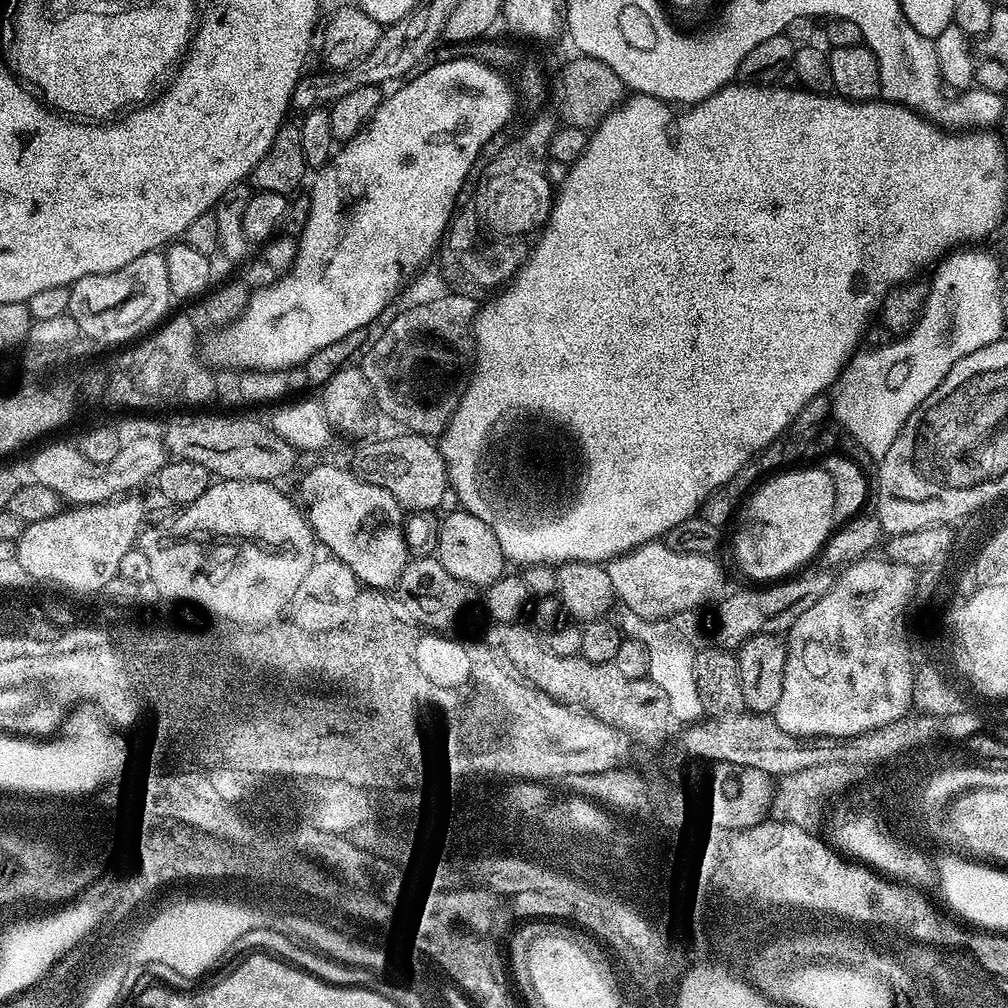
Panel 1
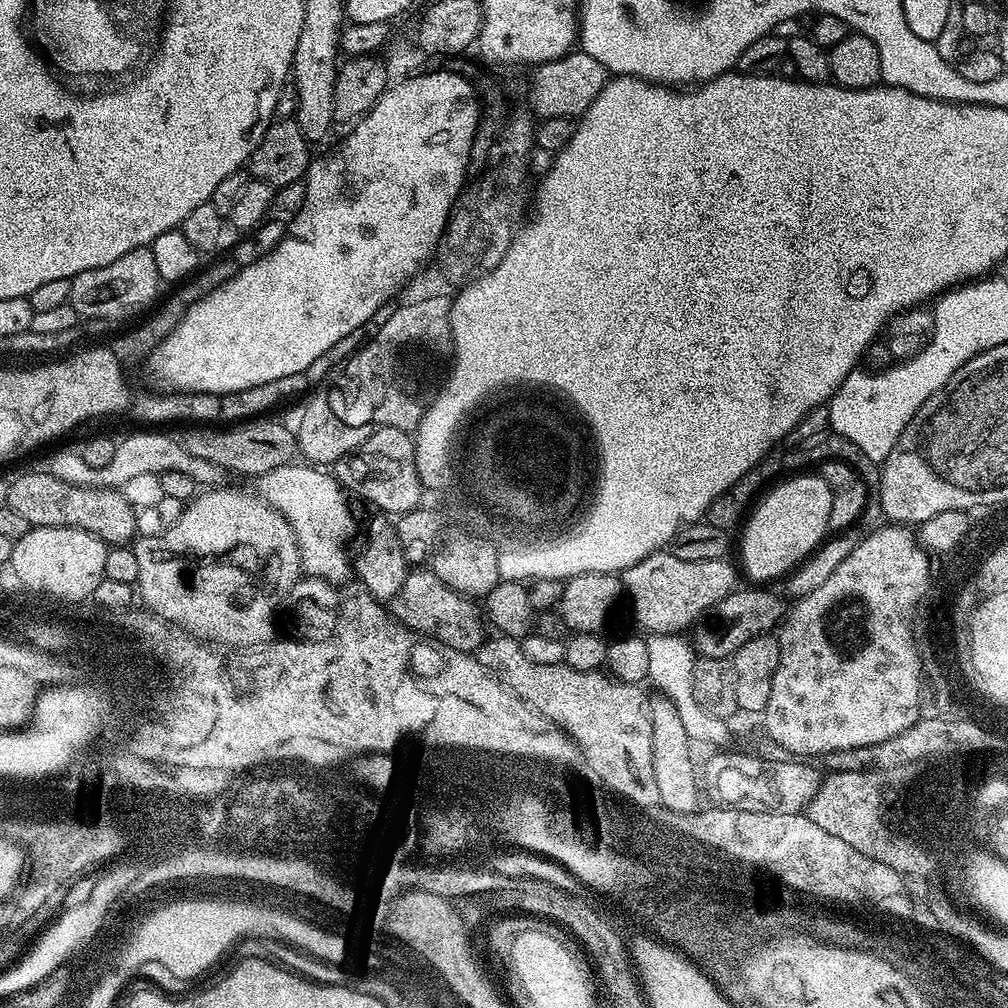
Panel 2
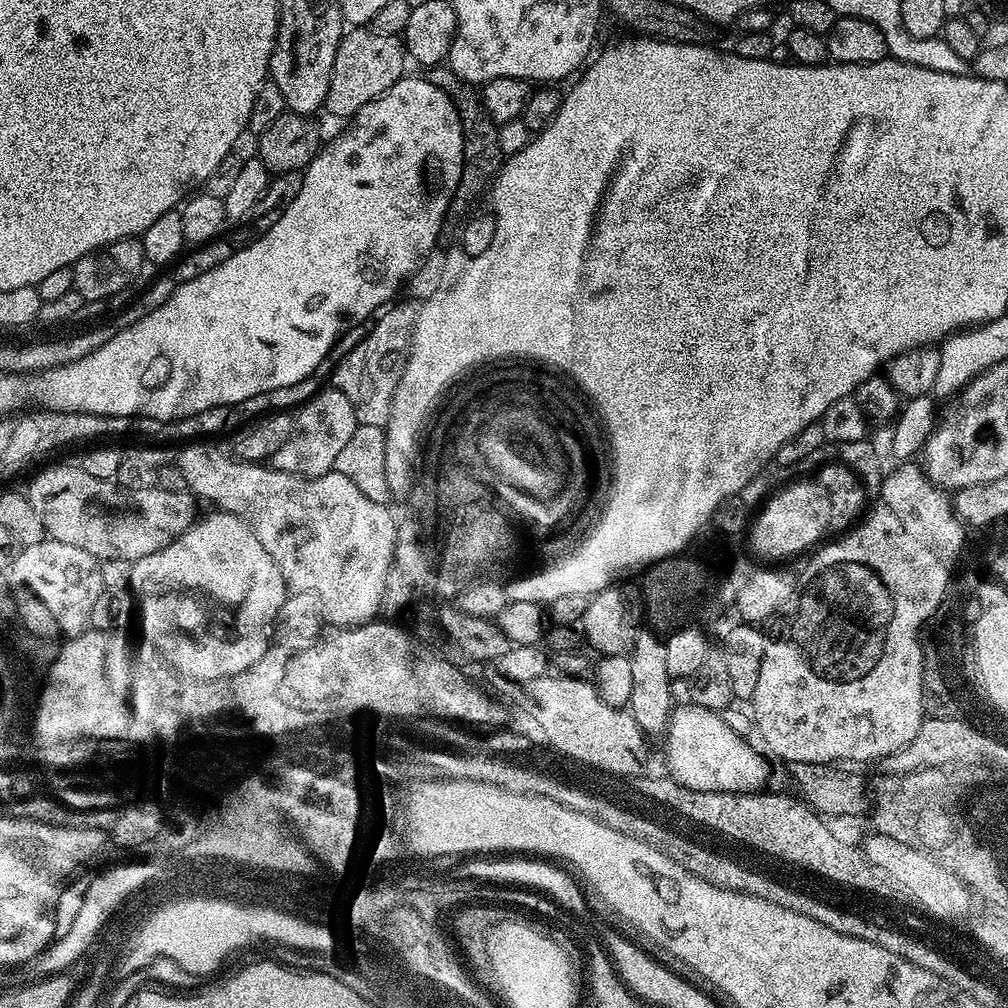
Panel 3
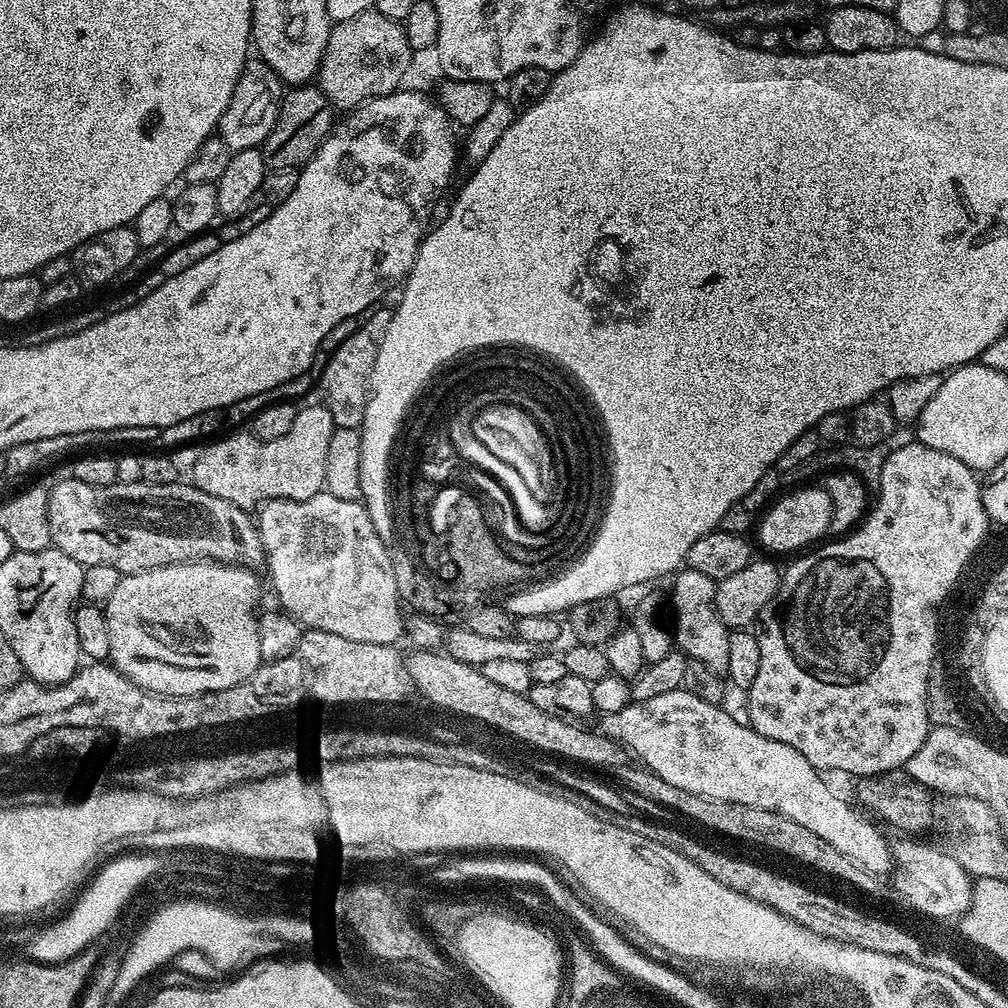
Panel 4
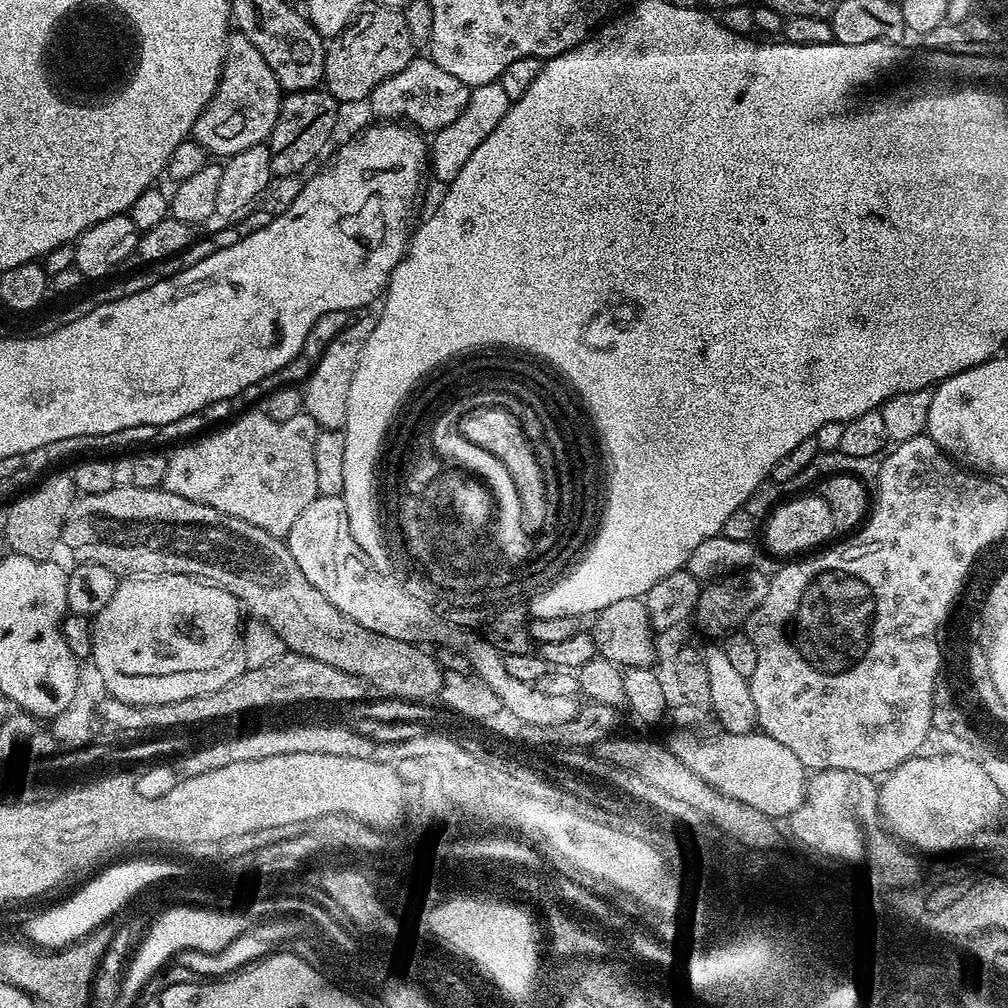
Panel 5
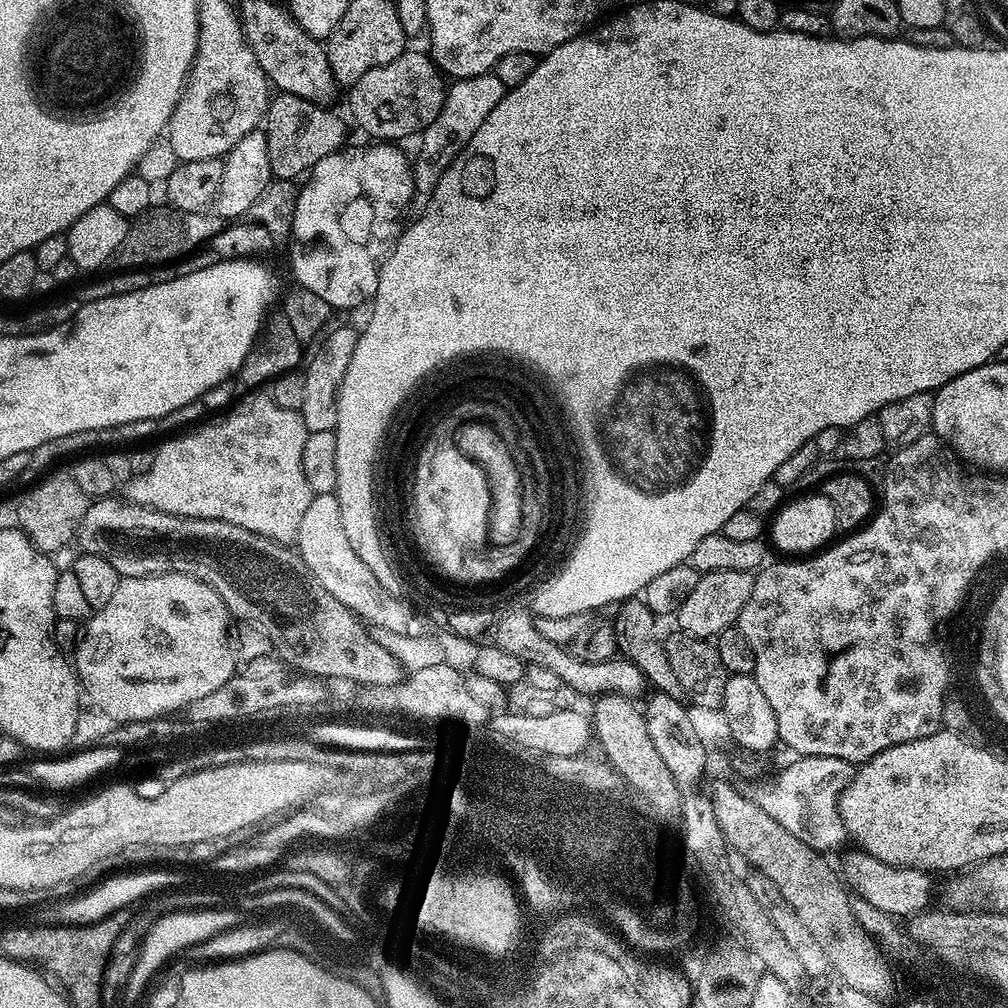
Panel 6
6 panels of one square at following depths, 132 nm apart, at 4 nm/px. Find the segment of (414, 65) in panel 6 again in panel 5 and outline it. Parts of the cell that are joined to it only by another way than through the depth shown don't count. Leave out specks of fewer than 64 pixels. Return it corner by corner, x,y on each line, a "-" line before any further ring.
413,58
413,60
398,70
398,74
394,74
382,81
372,91
370,97
370,105
372,104
373,117
379,118
384,122
407,122
411,127
419,130
424,134
435,134
448,126
465,110
467,100
471,96
472,89
465,86
462,82
458,82
458,78
452,77
446,70
442,70
442,66
438,66
431,58

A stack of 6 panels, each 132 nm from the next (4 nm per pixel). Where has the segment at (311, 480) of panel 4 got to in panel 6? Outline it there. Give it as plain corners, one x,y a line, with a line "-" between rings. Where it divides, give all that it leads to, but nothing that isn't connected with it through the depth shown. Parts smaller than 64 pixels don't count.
255,390
241,395
227,411
220,415
224,414
225,416
220,416
217,420
210,421
209,424
197,423
191,430
181,431
179,434
168,438
173,438
173,440
166,441
161,448
157,447
154,451
154,462
150,462
150,470
135,473
131,477
132,481
129,482
128,493
126,493
127,499
131,503
140,504
144,508
153,508
166,514
185,516
186,518
206,518
207,520
230,522
234,526
242,526
242,530
250,530
254,534
265,536
267,540
272,540
276,544
285,546
295,545
298,526
302,526
302,514
306,514
306,506
310,506
314,495
310,490
310,484
306,482
306,476
302,474
302,446
306,446
306,438
309,433
302,422
300,413
294,410
286,410
283,406
278,406
278,402
274,402
274,398
267,391

